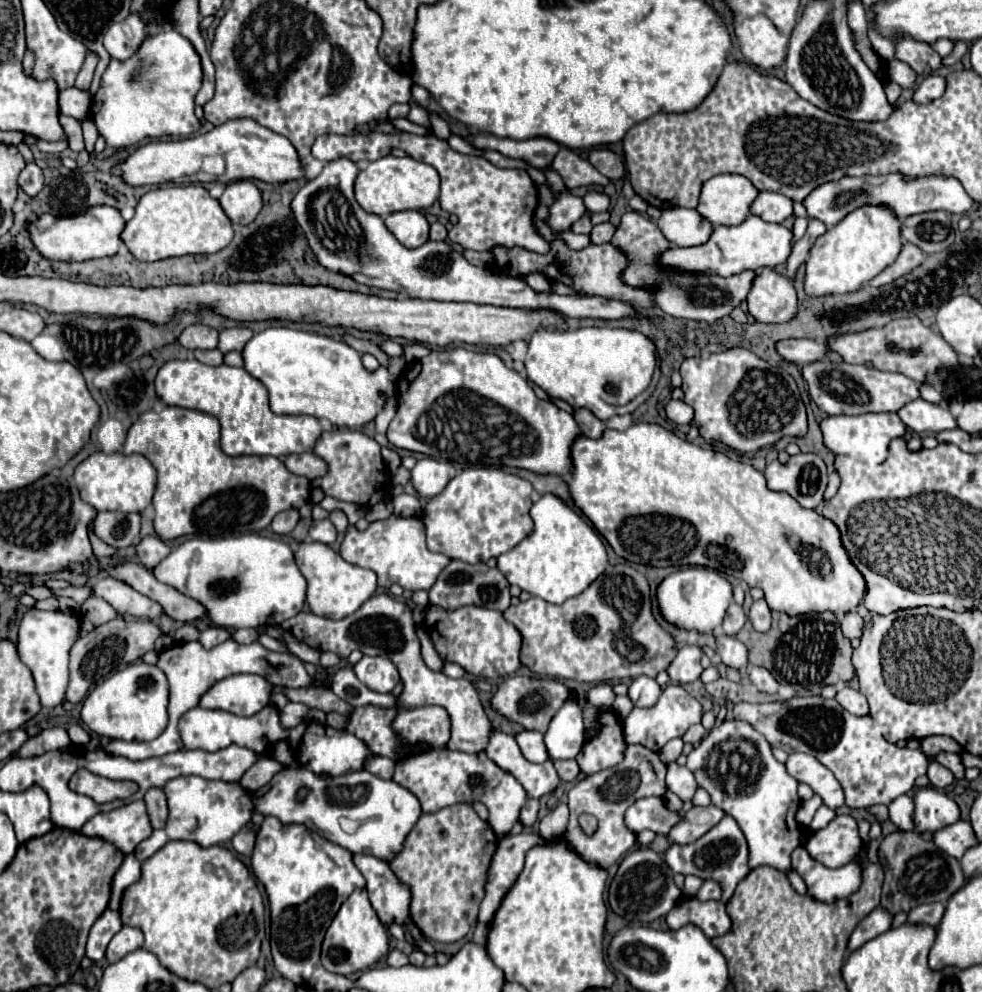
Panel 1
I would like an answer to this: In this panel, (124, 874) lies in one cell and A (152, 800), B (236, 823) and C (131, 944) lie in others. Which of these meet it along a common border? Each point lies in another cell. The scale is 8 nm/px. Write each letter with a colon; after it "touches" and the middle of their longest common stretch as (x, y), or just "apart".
A: apart
B: touches (136, 858)
C: apart

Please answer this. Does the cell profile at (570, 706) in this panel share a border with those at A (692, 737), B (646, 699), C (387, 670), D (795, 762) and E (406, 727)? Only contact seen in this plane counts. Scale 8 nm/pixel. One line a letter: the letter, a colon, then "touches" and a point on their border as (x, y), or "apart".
A: apart
B: apart
C: apart
D: apart
E: apart

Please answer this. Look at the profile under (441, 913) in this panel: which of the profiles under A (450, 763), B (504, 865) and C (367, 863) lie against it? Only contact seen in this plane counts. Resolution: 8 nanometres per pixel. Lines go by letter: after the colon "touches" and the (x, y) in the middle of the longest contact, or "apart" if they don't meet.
A: touches (447, 806)
B: touches (485, 881)
C: touches (406, 884)

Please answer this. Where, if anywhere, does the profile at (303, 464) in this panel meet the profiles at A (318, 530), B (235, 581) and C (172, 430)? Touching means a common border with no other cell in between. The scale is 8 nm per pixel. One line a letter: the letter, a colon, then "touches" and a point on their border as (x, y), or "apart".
A: apart
B: apart
C: touches (293, 472)

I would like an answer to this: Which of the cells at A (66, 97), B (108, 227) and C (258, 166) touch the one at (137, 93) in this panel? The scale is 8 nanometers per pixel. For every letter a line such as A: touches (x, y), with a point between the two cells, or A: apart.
A: touches (91, 106)
B: apart
C: touches (186, 136)

